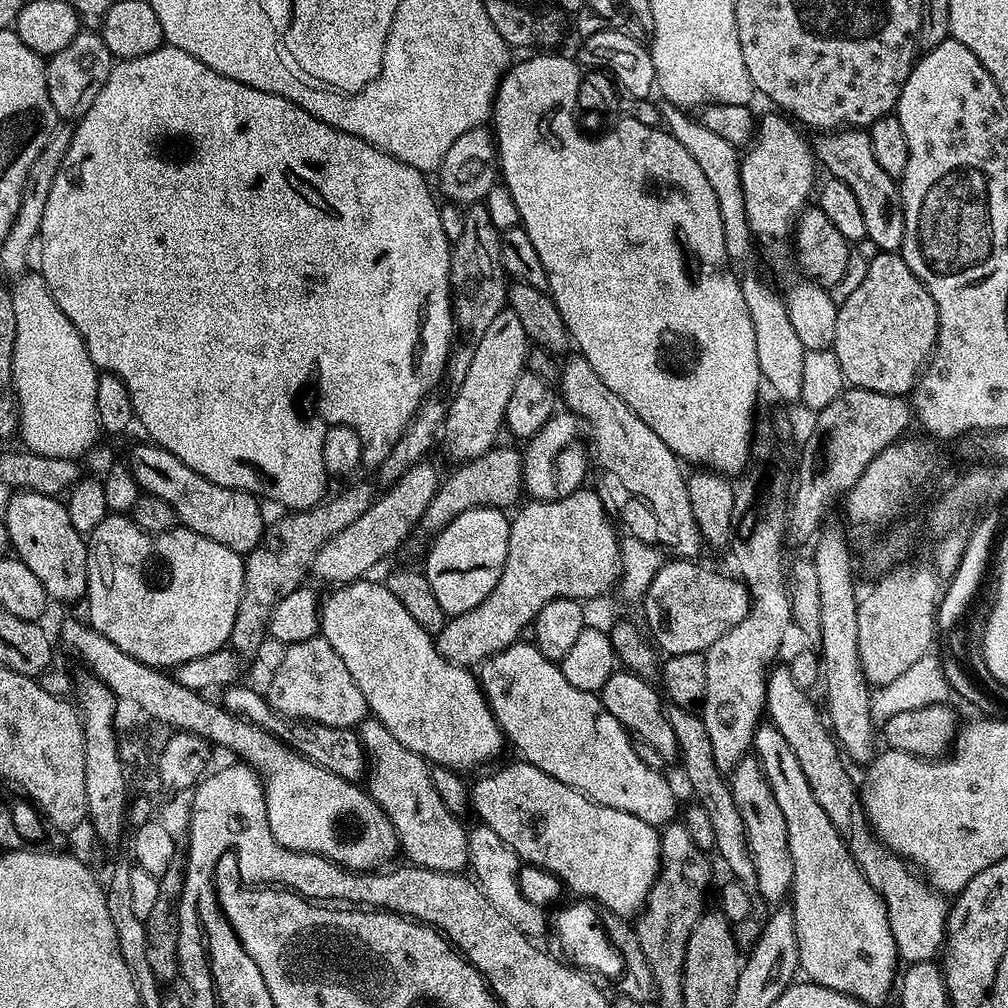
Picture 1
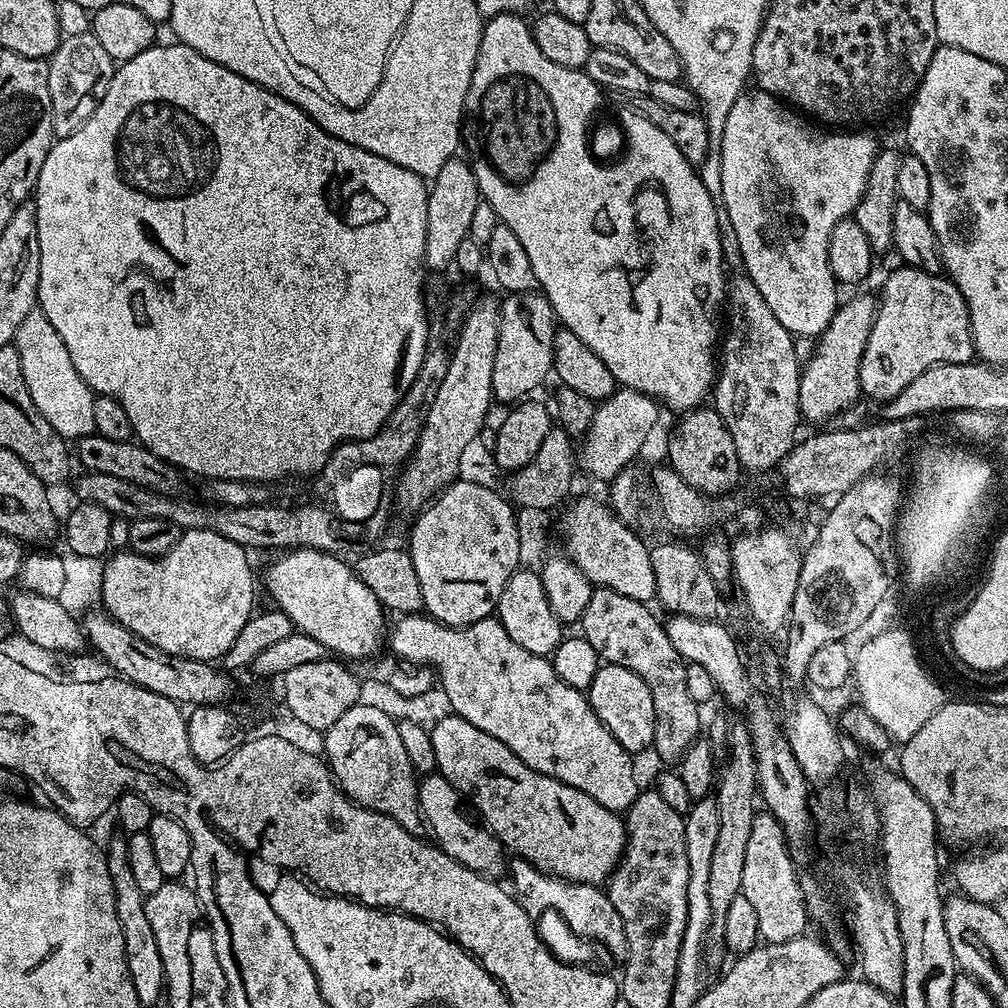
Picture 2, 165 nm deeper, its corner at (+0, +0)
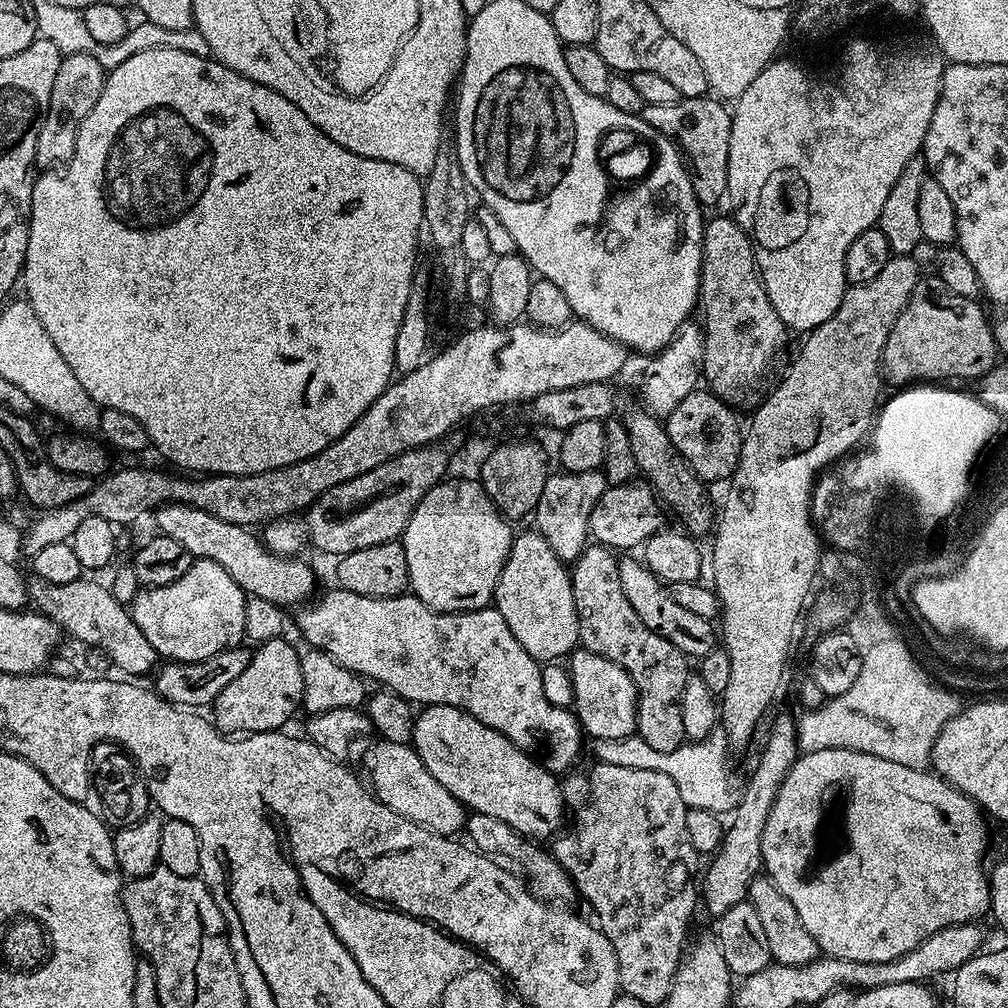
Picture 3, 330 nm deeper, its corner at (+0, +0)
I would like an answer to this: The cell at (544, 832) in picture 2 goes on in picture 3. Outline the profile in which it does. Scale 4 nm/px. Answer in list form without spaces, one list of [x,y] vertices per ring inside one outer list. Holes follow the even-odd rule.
[[[430,704],[421,712],[424,713],[416,716],[411,745],[422,758],[422,762],[426,762],[426,770],[430,770],[430,774],[434,774],[434,778],[438,778],[438,782],[442,782],[442,786],[446,786],[446,790],[450,790],[450,794],[454,794],[454,798],[458,798],[461,804],[472,812],[490,814],[490,818],[506,822],[506,826],[529,838],[552,838],[565,827],[566,809],[561,781],[553,773],[546,771],[540,761],[529,756],[502,734],[498,734],[498,730],[486,727],[478,722],[478,718],[460,708],[449,704]]]

